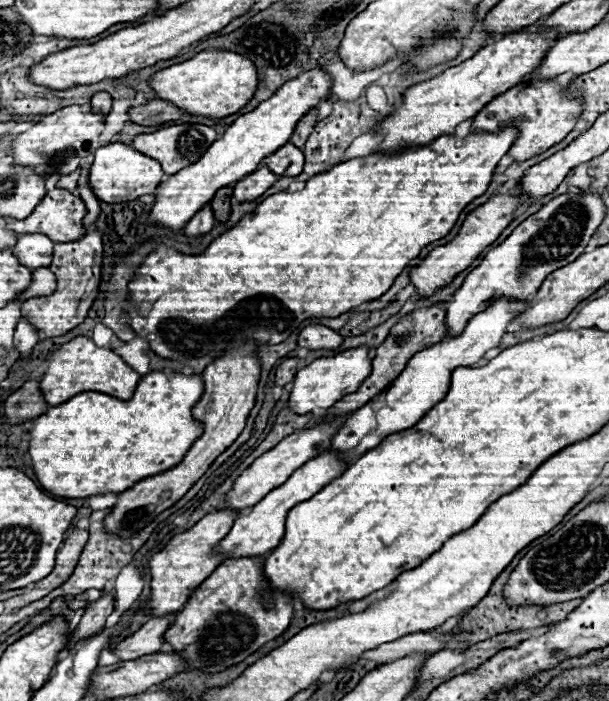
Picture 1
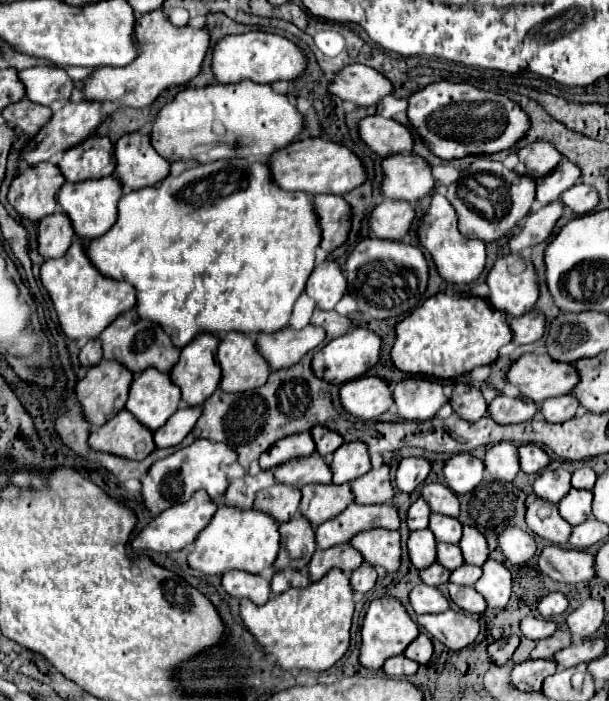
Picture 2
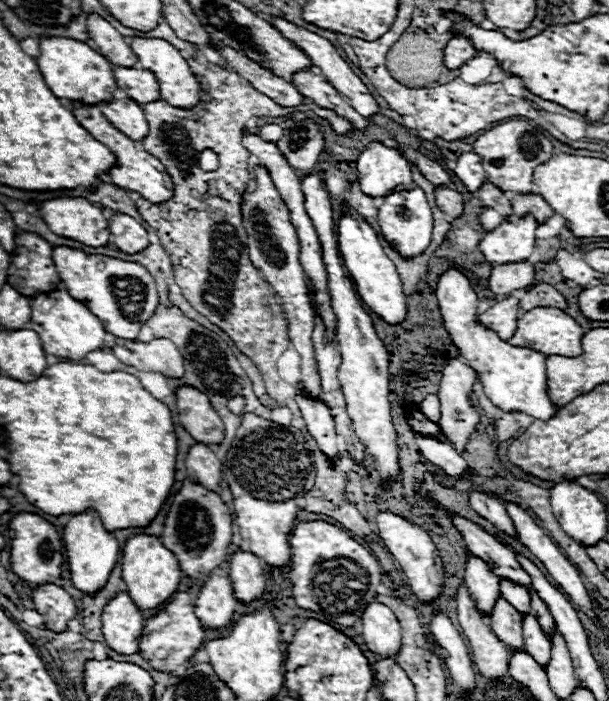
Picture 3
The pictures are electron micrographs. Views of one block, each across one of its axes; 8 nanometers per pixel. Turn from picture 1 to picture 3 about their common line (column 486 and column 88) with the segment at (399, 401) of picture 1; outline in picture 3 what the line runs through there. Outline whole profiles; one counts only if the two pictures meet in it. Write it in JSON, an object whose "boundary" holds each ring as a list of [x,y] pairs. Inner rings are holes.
{"boundary":[[[56,288],[50,292],[38,292],[36,296],[30,296],[30,306],[32,306],[30,328],[38,332],[46,354],[80,360],[84,358],[86,352],[102,348],[104,336],[106,336],[102,322],[82,302],[68,296],[64,288]]]}

